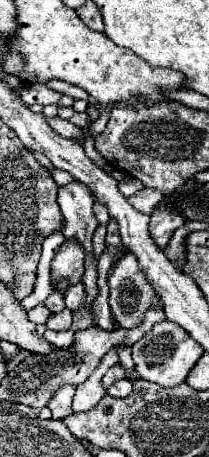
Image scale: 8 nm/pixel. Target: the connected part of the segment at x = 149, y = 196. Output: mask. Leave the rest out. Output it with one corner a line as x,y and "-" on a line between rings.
142,189
138,193
134,193
132,197
128,197
128,203
130,205
138,205
138,211
144,211
146,215
150,215
154,211
154,207
162,201
162,193
156,191
156,189

